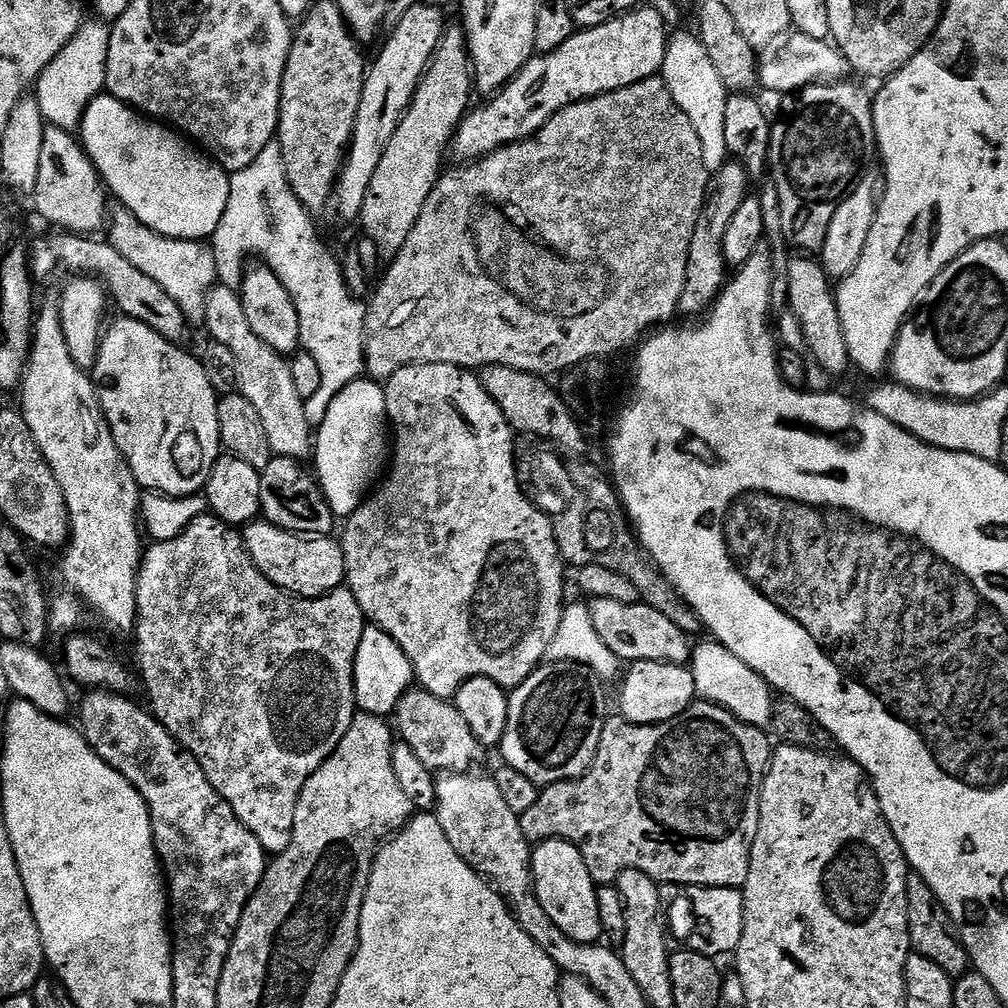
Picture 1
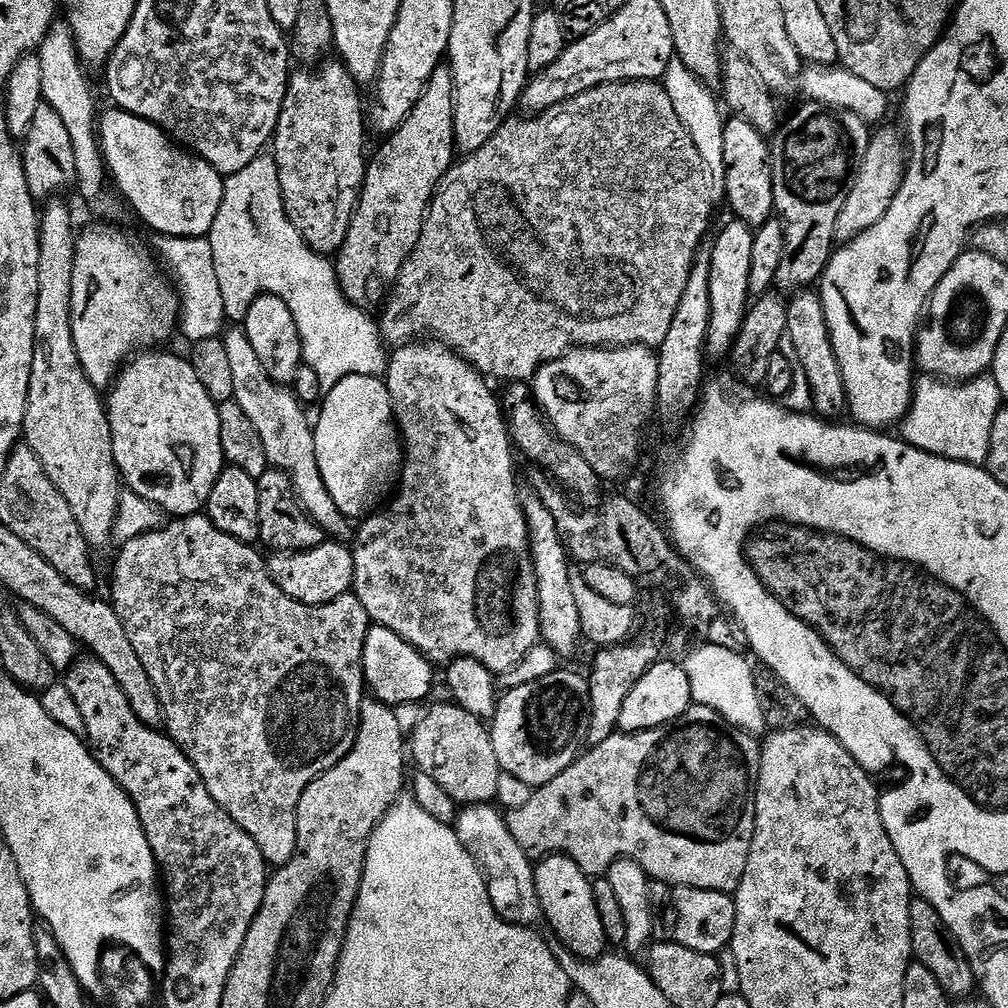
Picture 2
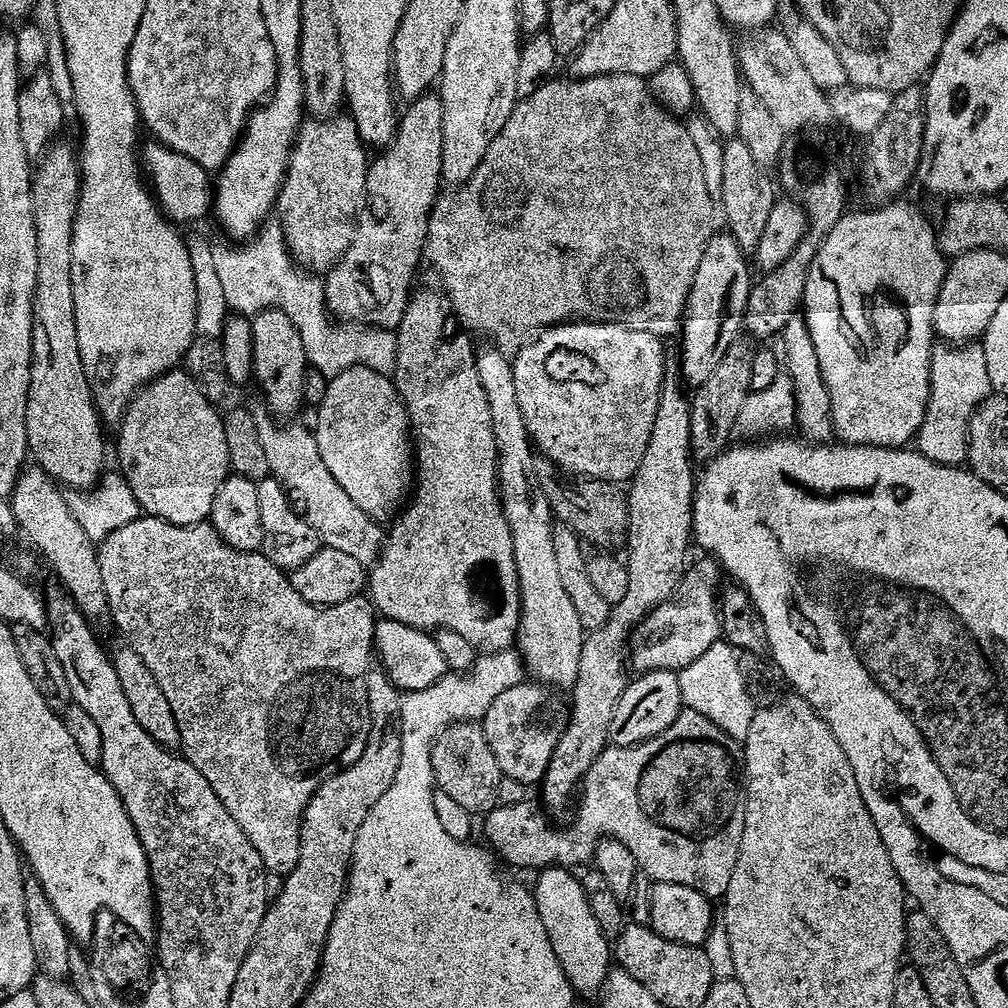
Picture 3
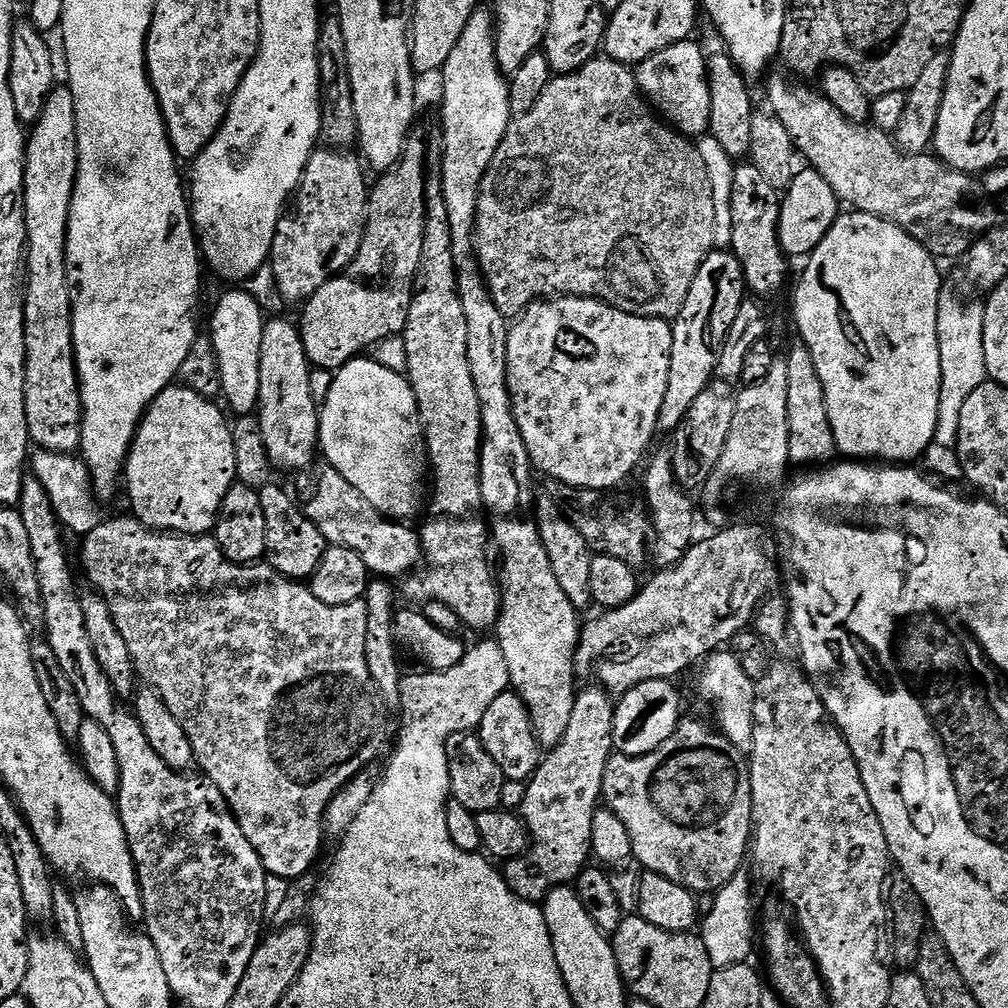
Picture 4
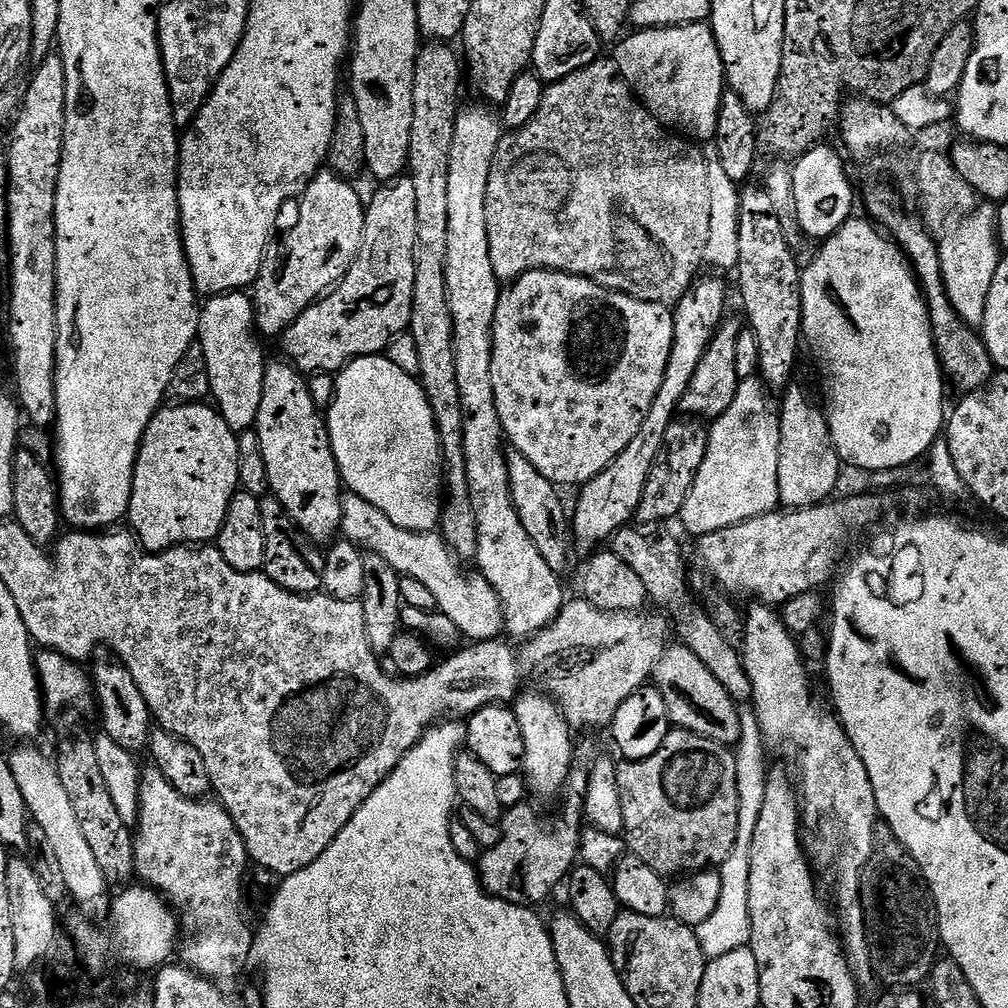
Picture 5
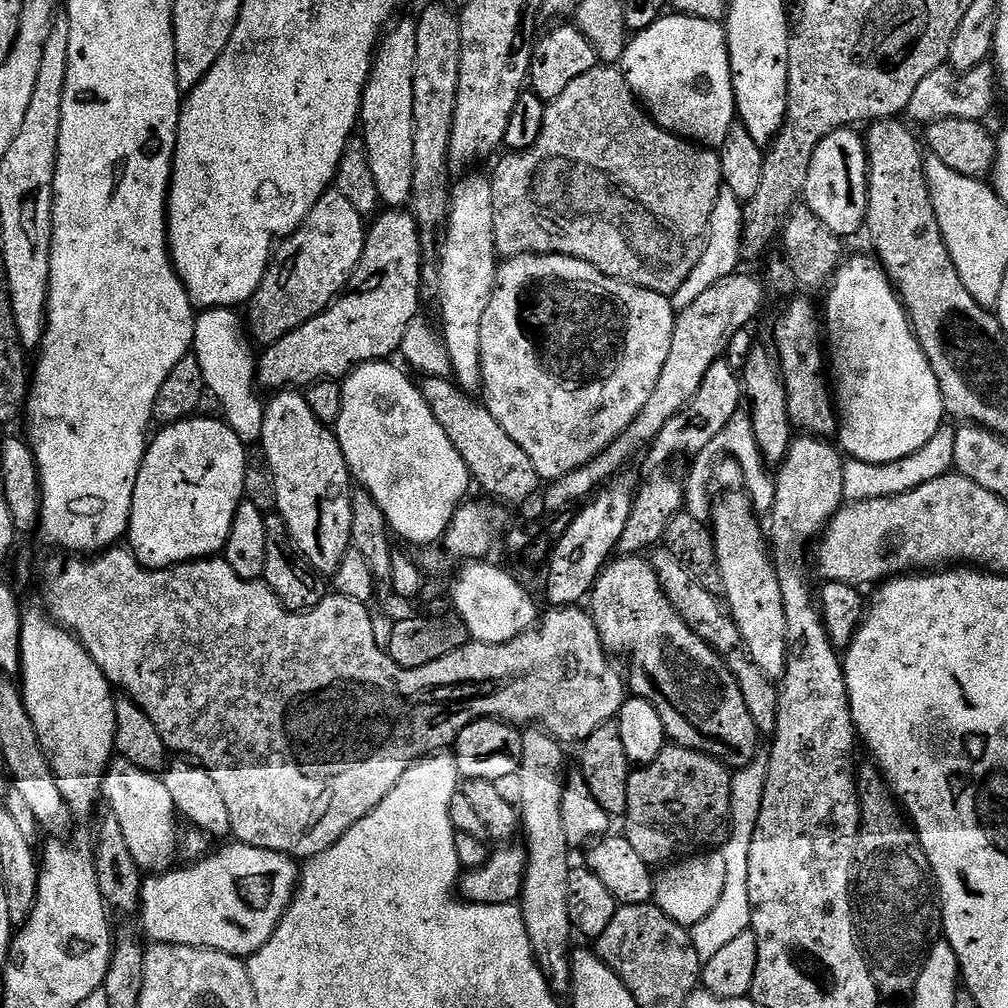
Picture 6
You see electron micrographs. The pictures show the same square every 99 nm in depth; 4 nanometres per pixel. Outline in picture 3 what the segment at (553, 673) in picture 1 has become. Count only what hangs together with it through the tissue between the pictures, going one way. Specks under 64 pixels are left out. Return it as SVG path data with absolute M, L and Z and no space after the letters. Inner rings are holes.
M525 682L514 686L514 690L506 690L506 694L498 694L498 702L490 706L482 727L486 742L490 742L490 750L494 750L494 758L498 758L498 766L505 776L529 786L543 781L550 758L554 758L554 750L558 750L558 742L570 719L569 705L565 697L563 700L560 696L563 695L539 682Z

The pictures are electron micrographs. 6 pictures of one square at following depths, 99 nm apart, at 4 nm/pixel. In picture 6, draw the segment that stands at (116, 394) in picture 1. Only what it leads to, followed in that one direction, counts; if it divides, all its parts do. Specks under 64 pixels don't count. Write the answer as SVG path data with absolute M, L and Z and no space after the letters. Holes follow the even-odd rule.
M189 418L180 420L177 424L170 424L159 429L160 433L151 437L150 443L144 450L142 458L142 466L138 470L138 482L134 486L134 502L132 503L132 513L130 514L130 522L126 533L127 547L136 556L136 561L141 568L173 568L176 564L188 564L192 560L203 560L205 558L215 557L217 554L223 553L226 542L230 538L230 526L234 522L234 514L238 510L238 506L245 499L244 479L246 478L246 470L250 459L249 449L239 440L237 434L231 429L229 424L223 419L217 420L200 420L201 418Z

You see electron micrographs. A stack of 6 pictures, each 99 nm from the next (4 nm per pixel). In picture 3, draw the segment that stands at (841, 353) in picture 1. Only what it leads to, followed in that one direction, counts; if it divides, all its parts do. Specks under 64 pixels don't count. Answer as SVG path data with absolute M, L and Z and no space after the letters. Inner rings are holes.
M797 314L786 322L782 335L787 345L787 372L794 384L794 398L796 399L796 422L795 427L800 430L805 441L816 446L824 446L829 443L828 439L836 436L836 427L832 417L832 403L826 382L822 378L822 366L818 366L818 350L814 346L814 338L810 338L810 326Z

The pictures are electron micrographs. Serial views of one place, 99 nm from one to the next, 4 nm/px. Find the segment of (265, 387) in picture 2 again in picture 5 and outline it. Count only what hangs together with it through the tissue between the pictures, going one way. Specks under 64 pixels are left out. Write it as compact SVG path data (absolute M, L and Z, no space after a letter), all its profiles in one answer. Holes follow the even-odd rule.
M345 495L342 499L342 522L340 532L343 539L355 544L364 552L373 552L386 558L390 566L400 576L409 576L427 586L430 594L434 594L437 609L458 626L461 637L469 641L497 639L505 631L504 607L500 605L494 586L486 577L464 572L459 559L454 555L448 543L439 531L411 532L402 530L402 526L394 526L378 506L370 506L360 496ZM460 563L460 564L459 564ZM501 632L501 633L500 633Z

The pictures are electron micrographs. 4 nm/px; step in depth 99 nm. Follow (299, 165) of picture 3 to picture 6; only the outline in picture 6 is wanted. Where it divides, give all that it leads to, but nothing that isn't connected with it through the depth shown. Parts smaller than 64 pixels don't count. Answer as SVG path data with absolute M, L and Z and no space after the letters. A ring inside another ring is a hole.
M335 190L324 192L322 198L318 198L318 202L310 210L303 225L275 249L258 290L254 290L252 299L246 305L247 335L257 345L260 343L260 346L267 346L286 338L286 334L298 330L298 326L310 322L310 318L326 311L333 300L347 289L348 279L360 264L365 235L365 217L360 216L358 210L354 210L354 206L350 206L350 202L342 198L342 194Z

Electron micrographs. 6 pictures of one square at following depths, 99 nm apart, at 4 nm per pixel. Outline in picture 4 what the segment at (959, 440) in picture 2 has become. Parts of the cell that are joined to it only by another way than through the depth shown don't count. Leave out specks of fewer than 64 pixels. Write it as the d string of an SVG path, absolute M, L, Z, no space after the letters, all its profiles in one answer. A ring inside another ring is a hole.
M941 287L938 302L938 350L942 362L940 397L938 398L938 426L935 443L955 449L958 422L966 398L988 380L986 346L984 345L984 304L963 300L954 289Z

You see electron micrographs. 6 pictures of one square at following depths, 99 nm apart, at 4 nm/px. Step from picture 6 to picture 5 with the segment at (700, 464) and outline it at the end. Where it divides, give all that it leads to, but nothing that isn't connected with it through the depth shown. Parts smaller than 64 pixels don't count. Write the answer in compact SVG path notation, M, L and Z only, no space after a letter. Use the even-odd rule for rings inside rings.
M760 377L741 380L730 408L713 421L706 458L678 517L692 537L699 538L779 509L780 415L769 397L769 389Z

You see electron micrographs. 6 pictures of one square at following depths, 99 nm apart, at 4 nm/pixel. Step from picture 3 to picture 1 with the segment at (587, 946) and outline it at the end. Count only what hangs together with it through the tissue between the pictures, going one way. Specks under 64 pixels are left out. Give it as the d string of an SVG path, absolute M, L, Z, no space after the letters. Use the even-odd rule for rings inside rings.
M544 840L532 848L532 885L542 910L550 914L550 922L574 942L595 944L602 936L602 922L598 918L597 885L586 870L582 854L565 840Z

